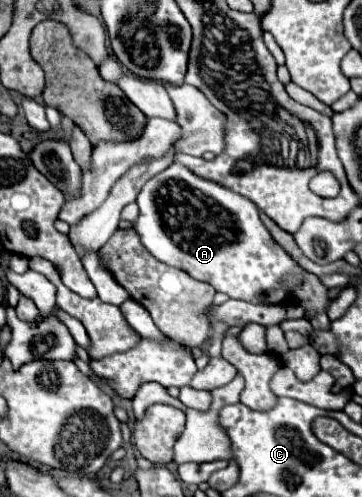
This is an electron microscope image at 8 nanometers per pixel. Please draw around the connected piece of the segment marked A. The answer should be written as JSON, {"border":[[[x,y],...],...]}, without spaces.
{"border":[[[173,163],[145,183],[137,205],[139,217],[133,227],[143,245],[159,261],[189,273],[197,281],[213,285],[215,291],[223,291],[231,299],[243,301],[257,301],[259,295],[279,289],[283,279],[297,275],[301,283],[291,289],[291,295],[295,303],[305,309],[305,315],[319,315],[329,309],[333,301],[329,289],[273,239],[253,201]]]}

